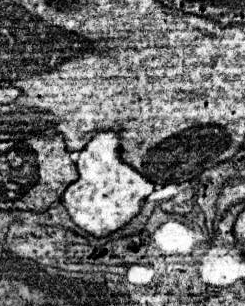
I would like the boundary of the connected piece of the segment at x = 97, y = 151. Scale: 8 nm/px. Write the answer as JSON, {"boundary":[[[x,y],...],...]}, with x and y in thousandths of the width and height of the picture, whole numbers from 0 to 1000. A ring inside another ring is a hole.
{"boundary":[[[469,431],[388,438],[322,497],[322,588],[273,608],[249,647],[249,667],[273,680],[290,719],[388,778],[420,778],[510,745],[576,693],[592,647],[624,627],[624,601],[510,536],[486,497],[486,444]]]}

